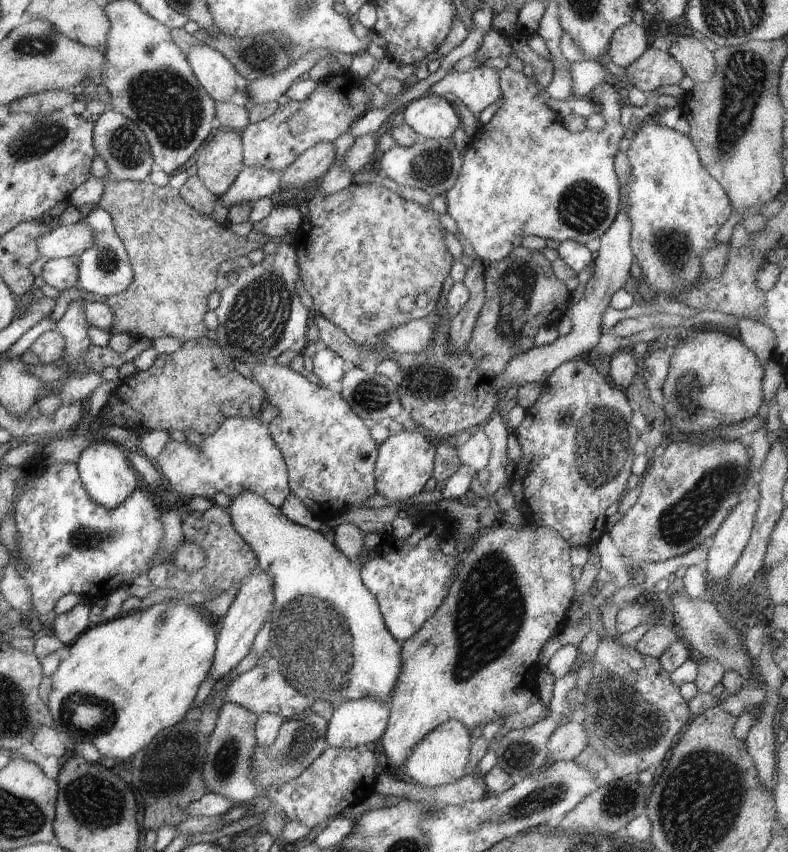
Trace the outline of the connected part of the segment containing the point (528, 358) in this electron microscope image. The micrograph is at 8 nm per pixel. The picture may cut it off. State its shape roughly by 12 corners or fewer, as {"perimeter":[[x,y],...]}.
{"perimeter":[[625,196],[572,329],[512,357],[496,388],[544,384],[553,370],[593,354],[602,316],[634,262]]}

